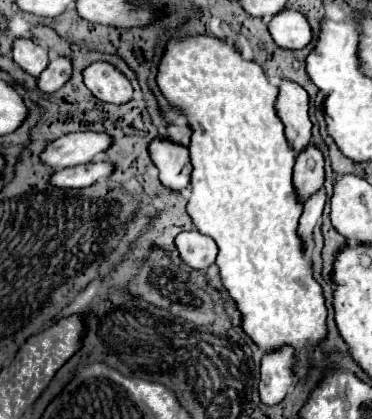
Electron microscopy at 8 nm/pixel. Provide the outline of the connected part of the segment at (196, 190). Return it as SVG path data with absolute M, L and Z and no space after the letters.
M194 36L194 38L184 38L184 40L174 40L168 44L168 50L160 62L160 68L158 68L158 86L162 90L162 94L168 98L170 104L178 106L184 110L184 114L188 116L188 124L192 126L192 140L190 140L190 160L192 160L192 196L188 200L188 214L196 226L198 232L210 236L218 248L220 248L220 254L216 258L216 264L220 268L220 282L222 286L228 290L230 298L234 300L240 316L242 316L242 330L244 334L264 352L274 352L274 350L280 350L282 346L290 346L294 348L294 372L296 372L296 378L302 380L306 378L306 374L300 374L300 368L306 366L306 368L312 368L310 366L310 354L308 350L316 350L322 340L326 340L328 336L328 328L326 328L326 316L328 316L328 308L326 308L326 300L324 300L324 294L322 294L322 286L316 282L314 278L314 270L312 270L312 260L306 256L306 248L304 248L304 242L298 234L298 220L302 216L302 200L298 198L296 194L296 188L294 188L294 182L292 182L292 168L294 168L294 160L296 160L296 152L292 148L292 144L288 142L286 134L284 134L284 124L280 122L280 118L276 116L276 110L274 110L274 100L278 96L278 88L274 84L268 82L264 70L250 62L250 60L242 60L242 56L238 54L236 48L228 46L226 42L222 40L216 40L216 38L210 38L210 36Z

